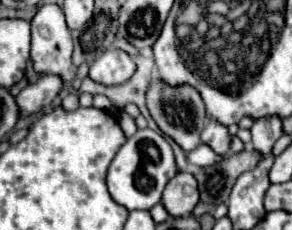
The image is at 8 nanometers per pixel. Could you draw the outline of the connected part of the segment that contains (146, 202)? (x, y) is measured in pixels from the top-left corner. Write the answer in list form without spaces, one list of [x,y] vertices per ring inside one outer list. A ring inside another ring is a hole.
[[[138,129],[128,141],[120,147],[116,157],[108,167],[108,191],[112,199],[124,205],[128,211],[134,209],[152,209],[162,199],[162,191],[166,183],[178,173],[174,151],[164,135],[152,129]]]

